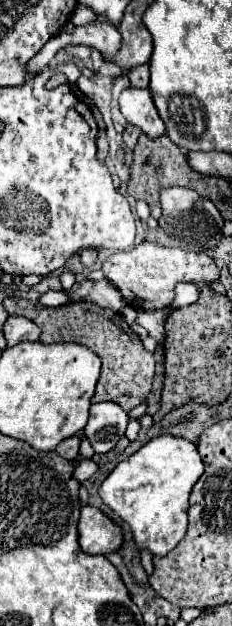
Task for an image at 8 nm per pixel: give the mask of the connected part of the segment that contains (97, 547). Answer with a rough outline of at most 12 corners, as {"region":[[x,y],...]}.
{"region":[[92,505],[82,507],[78,543],[88,555],[122,545],[120,527]]}

